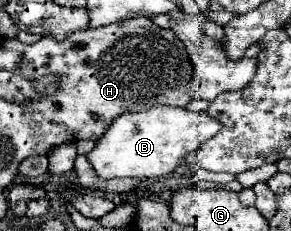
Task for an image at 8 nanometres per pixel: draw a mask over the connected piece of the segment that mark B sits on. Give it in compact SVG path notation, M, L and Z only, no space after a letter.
M153 106L145 112L127 112L109 126L97 146L87 154L101 178L163 178L181 166L187 154L221 130L221 122L207 112L191 112L179 106Z

